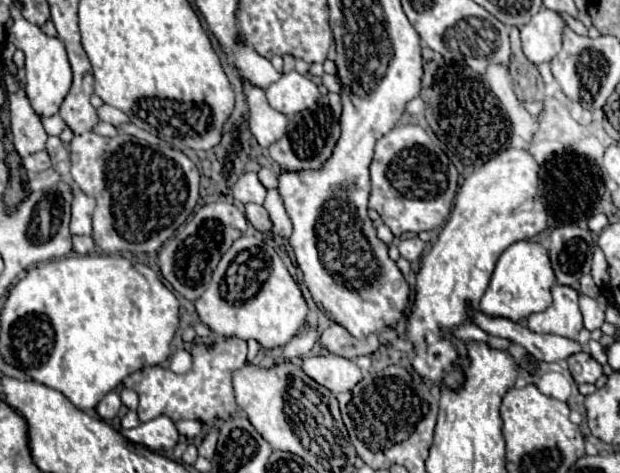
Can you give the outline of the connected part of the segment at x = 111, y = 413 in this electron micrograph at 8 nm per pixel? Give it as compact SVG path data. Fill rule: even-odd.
M111 391L97 405L97 413L99 413L101 419L113 419L113 417L117 417L119 407L121 407L121 399L119 399L119 395L115 391Z

